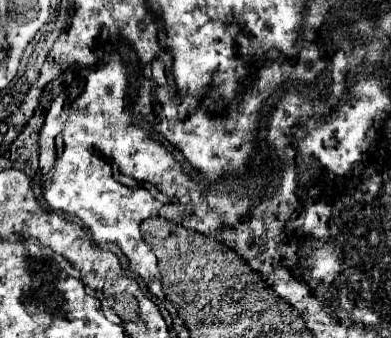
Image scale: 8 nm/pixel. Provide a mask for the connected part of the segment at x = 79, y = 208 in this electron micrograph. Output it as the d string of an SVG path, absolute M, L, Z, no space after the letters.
M115 52L103 66L87 74L87 86L73 102L65 106L63 96L53 100L45 116L45 124L39 132L41 174L49 178L49 188L43 192L43 198L51 210L61 210L79 218L83 226L89 228L95 242L119 244L123 254L129 258L129 268L143 278L155 298L163 300L163 286L159 286L159 278L163 278L159 260L151 246L143 240L141 232L141 224L145 220L161 218L155 216L157 198L153 198L143 186L127 188L115 182L109 164L103 158L95 158L93 152L89 152L91 144L85 144L85 134L95 134L93 150L101 152L105 158L117 164L125 176L131 176L139 182L151 182L163 194L177 196L177 190L183 186L183 178L187 178L187 174L163 144L155 142L141 126L131 124L131 118L125 110L127 90L129 66L121 54Z

